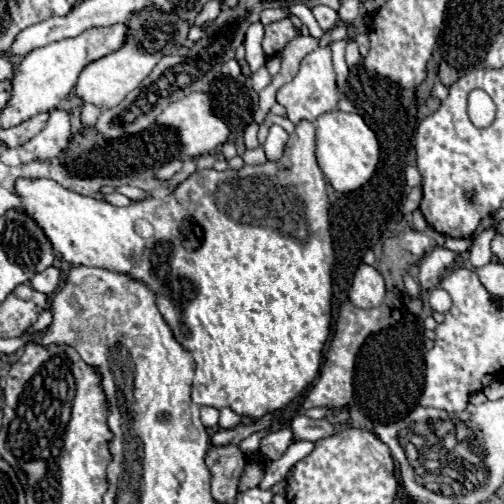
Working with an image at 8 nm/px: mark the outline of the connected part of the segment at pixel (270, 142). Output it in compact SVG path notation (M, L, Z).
M270 126L270 134L266 138L266 144L264 144L264 150L266 150L266 158L268 160L278 160L282 156L282 150L284 150L284 144L286 144L286 132L284 128L280 126Z

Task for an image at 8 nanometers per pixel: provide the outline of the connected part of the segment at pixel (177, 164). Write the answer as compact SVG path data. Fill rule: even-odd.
M174 159L167 164L163 164L157 173L157 177L161 180L170 180L183 166L183 162L178 159Z

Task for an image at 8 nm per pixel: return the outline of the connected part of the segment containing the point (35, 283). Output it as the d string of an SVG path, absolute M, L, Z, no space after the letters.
M50 266L46 268L44 272L38 272L32 280L30 280L30 286L42 294L52 294L56 288L58 288L58 282L60 282L60 270Z

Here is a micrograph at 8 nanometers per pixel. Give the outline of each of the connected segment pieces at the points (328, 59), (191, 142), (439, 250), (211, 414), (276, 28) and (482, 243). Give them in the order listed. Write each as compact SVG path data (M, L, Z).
M330 46L324 48L316 48L314 52L310 52L302 64L300 64L300 72L288 82L284 84L278 94L276 94L276 102L280 106L284 106L286 116L290 122L298 124L302 120L314 122L318 116L322 116L324 112L330 112L336 108L340 96L338 96L338 86L336 86L336 76L332 70L332 54L330 54Z
M192 92L192 96L186 96L184 100L170 104L160 114L158 124L178 128L182 144L184 144L184 152L188 156L202 156L202 154L214 152L218 146L222 146L226 142L226 136L230 132L228 126L224 124L224 120L220 120L218 116L212 116L212 102L210 102L210 96L206 92Z
M436 246L432 248L432 252L422 260L420 264L420 284L424 290L430 290L438 284L440 276L446 272L446 268L450 268L456 258L460 256L460 252L454 252L454 250L448 250L444 246Z
M202 406L200 408L200 418L202 418L202 424L206 428L218 428L218 408L212 408L212 406Z
M282 18L278 22L272 22L264 26L264 38L262 38L262 50L268 58L276 56L290 40L300 36L300 32L294 28L294 24L288 18Z
M484 230L478 238L474 238L474 246L470 250L470 264L476 270L478 266L486 266L490 262L492 250L490 250L490 242L494 238L494 230Z

